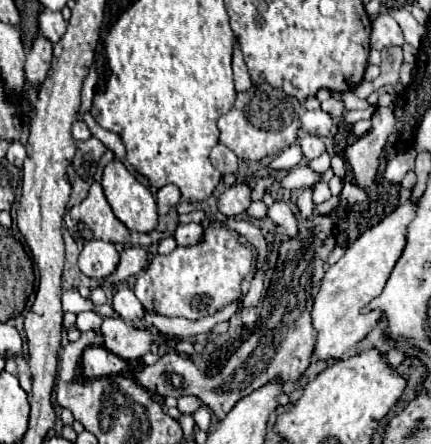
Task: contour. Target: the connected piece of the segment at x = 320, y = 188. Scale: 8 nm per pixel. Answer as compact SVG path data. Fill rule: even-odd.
M318 183L313 189L313 203L315 205L321 204L332 196L330 188L327 183Z

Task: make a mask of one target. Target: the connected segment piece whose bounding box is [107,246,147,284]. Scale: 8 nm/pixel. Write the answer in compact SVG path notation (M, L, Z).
M141 246L125 248L121 254L121 262L119 262L117 270L107 278L107 282L111 282L111 284L123 282L129 276L139 274L145 268L145 264L147 264L147 250L145 248L141 248Z

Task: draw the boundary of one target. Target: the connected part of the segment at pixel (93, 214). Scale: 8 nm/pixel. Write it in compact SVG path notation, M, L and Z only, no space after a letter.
M93 182L87 198L69 212L75 214L75 220L85 222L91 228L91 232L95 234L95 238L99 238L99 240L123 242L123 244L131 242L131 232L113 214L99 182Z

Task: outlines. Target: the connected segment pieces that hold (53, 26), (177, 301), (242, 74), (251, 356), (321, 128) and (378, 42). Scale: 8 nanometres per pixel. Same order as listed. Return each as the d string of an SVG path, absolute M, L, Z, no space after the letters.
M43 10L39 14L39 30L41 34L51 40L53 44L61 40L61 36L65 34L67 30L67 22L63 20L61 12L51 12L51 10Z
M221 224L205 228L205 242L193 246L177 246L171 254L155 254L151 264L135 280L135 296L147 312L161 316L181 316L199 320L223 310L229 302L241 298L241 282L255 270L255 254L241 246L235 232Z
M235 46L235 52L233 52L233 80L235 80L237 92L251 88L251 78L249 78L249 72L247 72L247 66L245 66L239 46Z
M311 214L309 218L297 216L299 234L295 238L287 238L279 244L279 258L271 276L271 284L267 288L267 296L261 302L261 320L255 330L239 350L229 358L225 368L215 376L205 376L197 370L191 358L169 350L167 354L159 356L159 360L151 366L135 364L115 356L113 352L105 350L103 346L89 346L83 350L81 356L81 376L87 380L127 374L139 386L143 386L151 394L167 396L197 396L219 420L227 416L227 412L247 394L261 388L269 380L279 378L283 384L297 382L301 374L307 370L313 348L315 348L315 328L311 326L311 306L313 294L319 292L321 278L327 268L327 258L337 246L333 234L333 216L331 214Z
M305 110L301 114L301 128L307 134L315 134L315 136L327 136L331 130L333 122L331 116L323 110Z
M379 14L373 20L373 30L371 30L371 48L383 50L387 46L401 46L403 32L397 24L397 20L391 14Z

